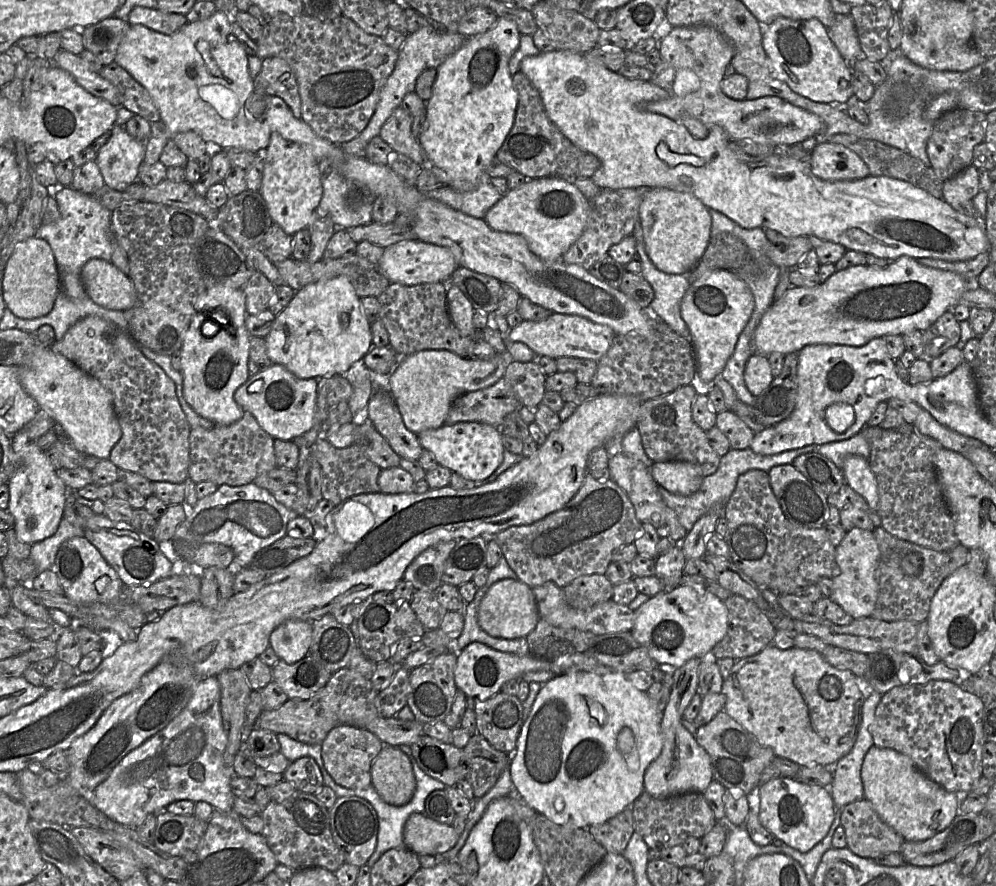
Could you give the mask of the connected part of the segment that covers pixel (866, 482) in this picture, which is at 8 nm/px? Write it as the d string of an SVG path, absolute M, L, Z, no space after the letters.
M859 455L847 456L843 461L842 470L846 484L865 498L872 511L877 511L878 484L868 459Z

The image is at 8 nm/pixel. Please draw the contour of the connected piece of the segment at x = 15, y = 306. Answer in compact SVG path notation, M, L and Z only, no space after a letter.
M36 236L18 243L3 272L2 296L6 308L23 319L45 316L53 309L60 291L60 274L49 243Z

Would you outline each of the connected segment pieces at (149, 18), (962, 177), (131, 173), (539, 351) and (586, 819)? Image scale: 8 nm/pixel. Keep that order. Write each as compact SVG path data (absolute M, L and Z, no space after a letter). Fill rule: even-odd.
M142 6L134 7L126 20L130 25L141 24L166 35L177 32L188 23L183 14L165 13L158 9Z
M969 166L943 182L942 199L953 209L972 200L979 192L979 170Z
M115 125L108 141L97 151L96 162L106 186L122 189L138 180L145 143L132 137L125 126Z
M551 313L540 322L523 320L518 326L511 328L506 338L511 342L521 342L534 351L537 357L549 356L575 357L591 359L596 362L608 351L616 334L606 325L601 325L578 315Z
M574 672L558 675L542 684L535 700L521 727L516 742L516 748L510 756L509 769L513 788L524 798L527 804L537 813L540 813L559 825L571 825L580 828L588 828L615 817L631 804L644 791L644 774L648 766L660 755L662 751L662 712L660 712L650 700L647 692L638 690L632 684L613 683L603 675L589 672ZM623 728L630 728L635 738L634 750L623 755L617 747L617 736Z

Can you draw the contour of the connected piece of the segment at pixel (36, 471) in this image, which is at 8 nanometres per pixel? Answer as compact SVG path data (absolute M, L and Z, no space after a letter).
M18 431L11 437L10 462L12 475L9 486L9 505L7 511L15 520L14 530L21 542L31 546L54 535L64 518L64 509L70 490L57 475L46 454L31 441L24 432Z

